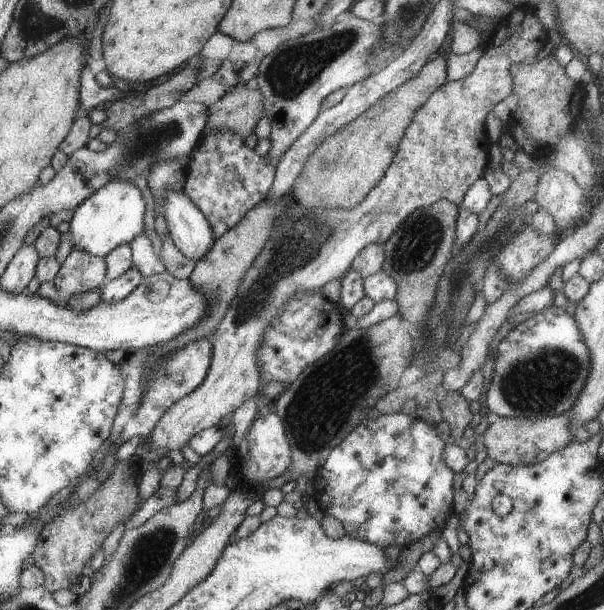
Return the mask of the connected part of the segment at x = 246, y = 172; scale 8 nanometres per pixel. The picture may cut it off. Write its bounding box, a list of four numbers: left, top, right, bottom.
[183,130,276,240]

